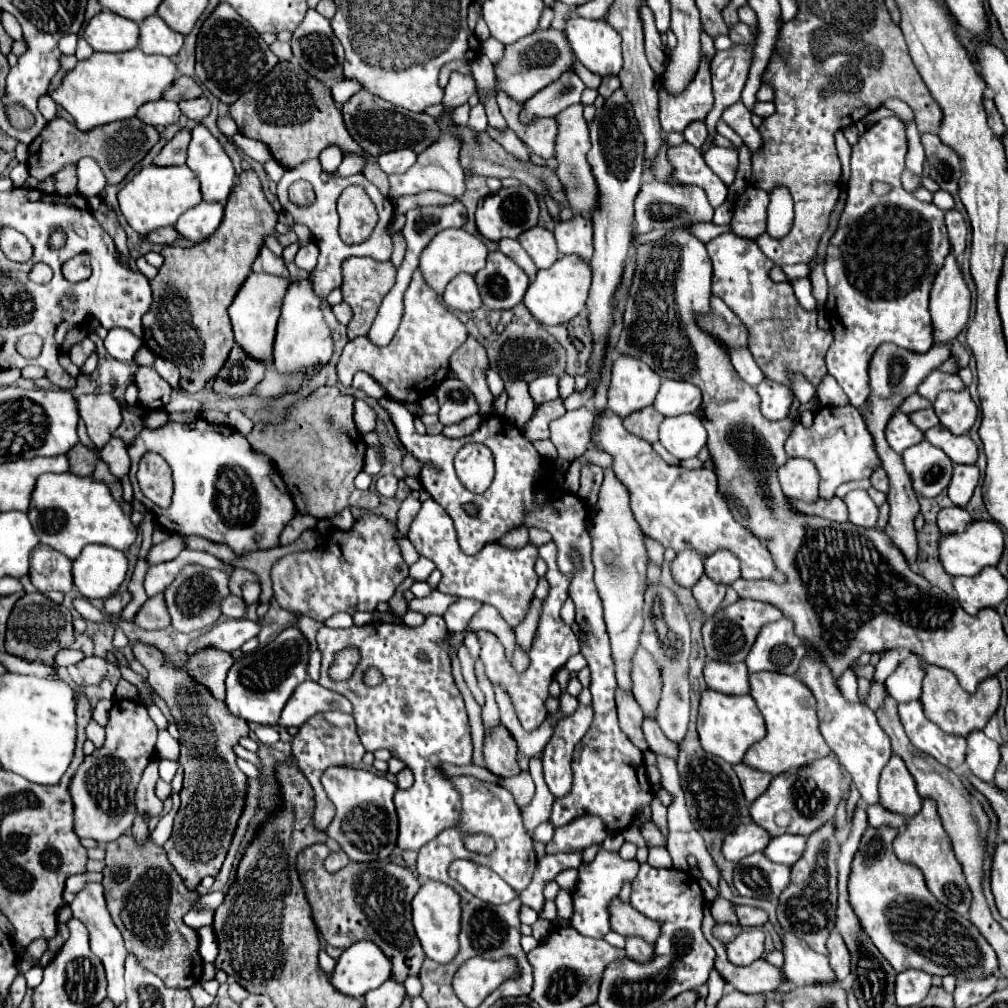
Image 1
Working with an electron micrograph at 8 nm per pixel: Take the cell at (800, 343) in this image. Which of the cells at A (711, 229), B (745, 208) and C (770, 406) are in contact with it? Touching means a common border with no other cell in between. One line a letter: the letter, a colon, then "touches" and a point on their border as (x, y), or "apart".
A: touches (717, 235)
B: touches (742, 236)
C: touches (778, 383)

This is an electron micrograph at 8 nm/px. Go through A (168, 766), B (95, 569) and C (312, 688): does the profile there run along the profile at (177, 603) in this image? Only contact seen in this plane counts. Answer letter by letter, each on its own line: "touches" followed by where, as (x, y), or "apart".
A: apart
B: apart
C: apart

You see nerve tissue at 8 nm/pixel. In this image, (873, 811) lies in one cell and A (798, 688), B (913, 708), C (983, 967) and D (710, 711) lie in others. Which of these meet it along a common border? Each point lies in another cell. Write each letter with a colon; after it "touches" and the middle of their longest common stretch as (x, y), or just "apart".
A: apart
B: apart
C: touches (883, 825)
D: apart

